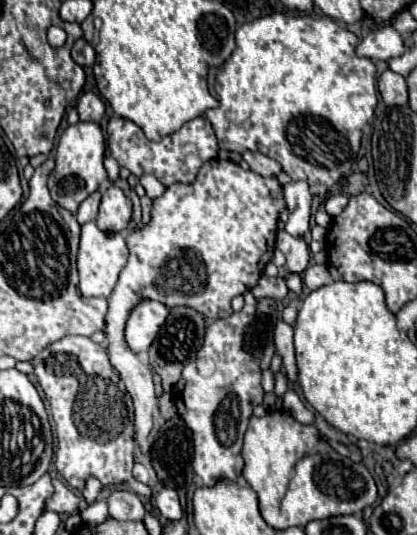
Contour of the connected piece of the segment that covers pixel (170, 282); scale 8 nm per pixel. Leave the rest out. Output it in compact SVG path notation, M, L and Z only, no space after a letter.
M215 158L215 160L209 160L209 162L205 162L205 164L201 166L201 172L197 174L195 184L173 184L173 186L169 186L169 188L163 192L163 196L155 198L155 200L153 200L153 208L151 208L151 220L149 220L143 228L137 228L137 230L133 230L133 232L127 236L129 262L127 262L125 268L121 270L119 282L117 282L113 294L109 296L109 310L107 310L107 316L105 316L105 336L107 336L107 356L109 356L111 364L113 364L113 368L119 372L121 380L125 382L127 392L129 392L131 398L133 398L133 406L135 406L135 440L139 442L143 454L149 456L149 450L151 450L151 446L153 446L153 442L155 442L155 438L157 438L159 426L161 426L161 414L159 414L159 408L157 408L157 396L155 396L155 388L153 388L153 372L151 372L151 368L149 368L147 364L143 364L143 362L139 360L139 356L137 356L137 354L127 346L127 342L125 342L125 324L127 324L127 320L129 320L131 310L133 310L139 302L143 302L143 300L157 300L157 302L165 304L167 308L175 308L175 306L193 308L193 310L197 310L205 320L219 320L219 318L229 316L229 314L233 312L233 310L231 310L231 298L249 292L249 290L257 284L257 280L261 278L265 264L273 258L277 222L279 222L279 214L281 214L285 208L287 208L287 206L285 206L283 186L281 186L281 182L279 182L277 178L263 178L263 176L255 174L253 170L243 170L239 164L235 164L235 162L231 162L231 160L219 160L219 158Z

